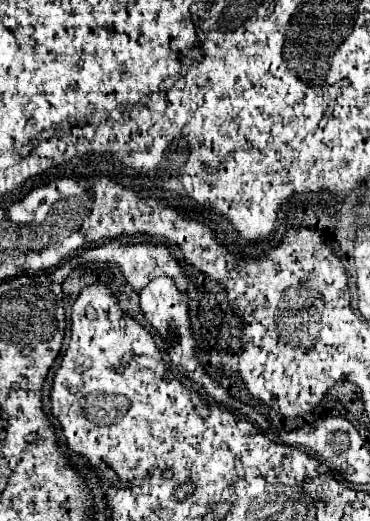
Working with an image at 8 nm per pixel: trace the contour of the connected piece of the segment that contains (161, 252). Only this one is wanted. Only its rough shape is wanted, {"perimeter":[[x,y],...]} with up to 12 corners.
{"perimeter":[[122,243],[87,249],[92,261],[112,261],[134,291],[156,277],[186,277],[164,243]]}

